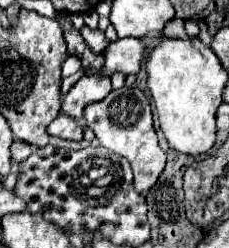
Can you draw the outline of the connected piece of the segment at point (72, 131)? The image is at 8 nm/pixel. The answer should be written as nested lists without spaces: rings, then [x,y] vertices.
[[[59,114],[49,124],[47,130],[49,130],[49,134],[65,138],[65,140],[83,140],[83,126],[75,118],[71,118],[67,114]]]

